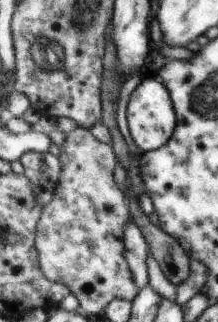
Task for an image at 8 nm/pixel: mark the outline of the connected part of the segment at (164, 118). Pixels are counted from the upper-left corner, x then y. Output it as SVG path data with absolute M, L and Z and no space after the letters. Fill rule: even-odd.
M145 78L137 85L127 105L127 123L131 137L141 153L162 148L171 139L177 122L174 101L165 83L155 78Z

